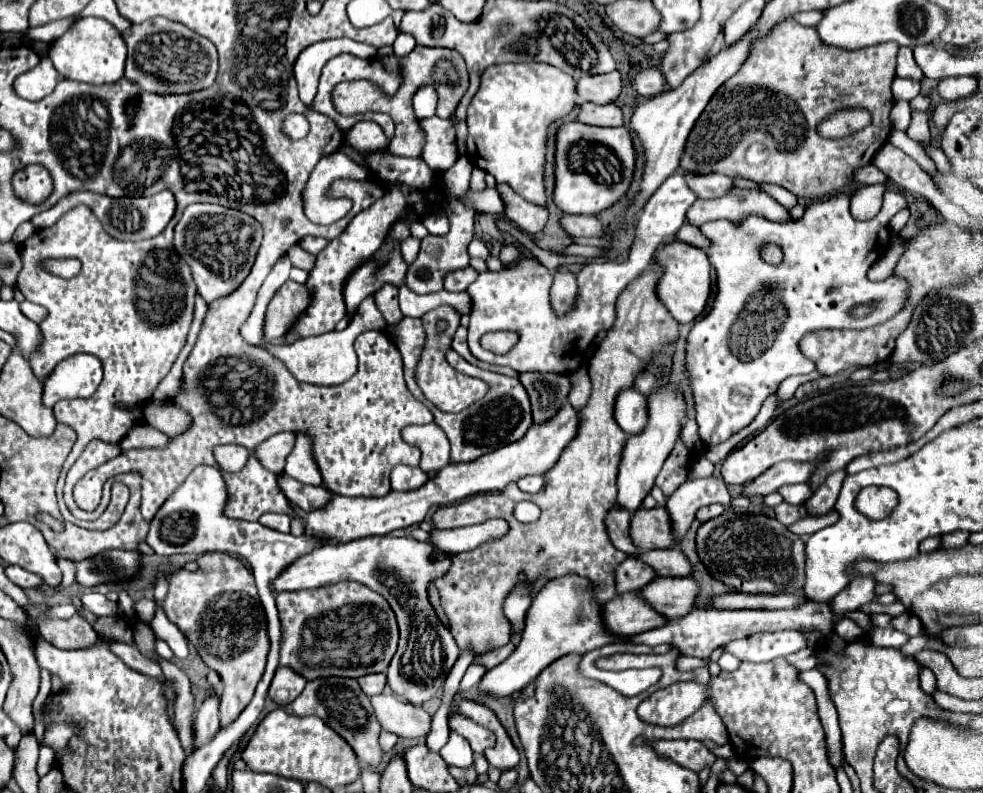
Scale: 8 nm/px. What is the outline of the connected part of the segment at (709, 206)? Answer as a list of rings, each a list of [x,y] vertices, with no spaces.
[[[732,189],[728,195],[718,199],[696,199],[696,203],[688,209],[688,223],[700,227],[712,219],[728,219],[732,223],[740,223],[748,215],[758,215],[770,221],[790,221],[788,209],[784,209],[776,199],[772,199],[764,191],[746,191]]]

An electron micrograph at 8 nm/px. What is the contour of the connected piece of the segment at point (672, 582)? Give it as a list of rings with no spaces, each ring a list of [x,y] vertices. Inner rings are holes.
[[[658,577],[640,593],[644,599],[668,619],[680,619],[694,609],[700,583],[692,577]]]

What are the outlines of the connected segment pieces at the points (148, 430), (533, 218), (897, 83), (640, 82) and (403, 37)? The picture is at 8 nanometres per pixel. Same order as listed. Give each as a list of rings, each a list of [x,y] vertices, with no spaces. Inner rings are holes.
[[[147,423],[132,427],[132,433],[128,433],[128,437],[120,441],[122,451],[130,451],[130,449],[164,449],[168,445],[170,445],[170,439],[166,439],[164,433],[160,433]]]
[[[498,185],[500,197],[506,203],[506,219],[514,223],[524,233],[540,233],[548,219],[548,211],[528,203],[520,195],[516,195],[508,185]]]
[[[896,77],[892,83],[892,95],[896,101],[912,101],[920,91],[918,81],[910,81],[910,79],[900,79]]]
[[[652,67],[652,69],[644,69],[640,71],[634,81],[632,87],[642,95],[642,97],[654,97],[658,93],[662,93],[666,89],[666,79],[662,75],[660,69]]]
[[[398,33],[398,37],[396,37],[396,41],[394,41],[394,53],[396,55],[400,55],[400,57],[404,57],[404,55],[408,55],[412,49],[414,49],[414,39],[410,37],[410,35],[406,35],[406,33]]]

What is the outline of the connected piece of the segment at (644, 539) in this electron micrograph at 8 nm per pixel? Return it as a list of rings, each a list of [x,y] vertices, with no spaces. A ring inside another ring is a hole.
[[[662,507],[656,509],[638,509],[632,515],[630,535],[636,547],[642,551],[650,549],[670,549],[676,545],[672,539],[672,521],[668,519],[668,511]]]

